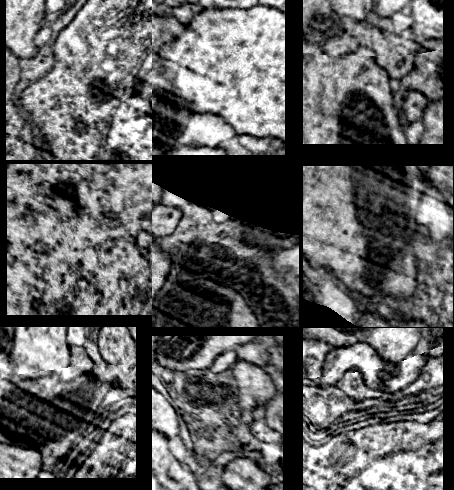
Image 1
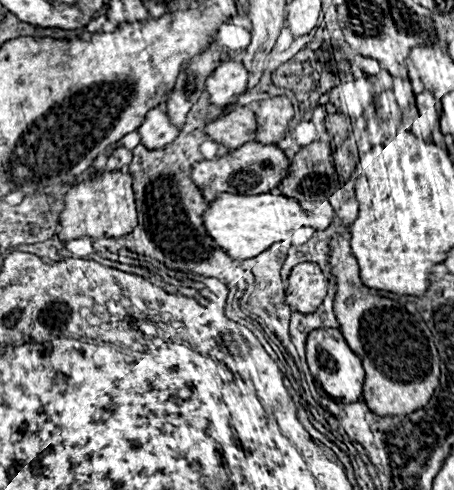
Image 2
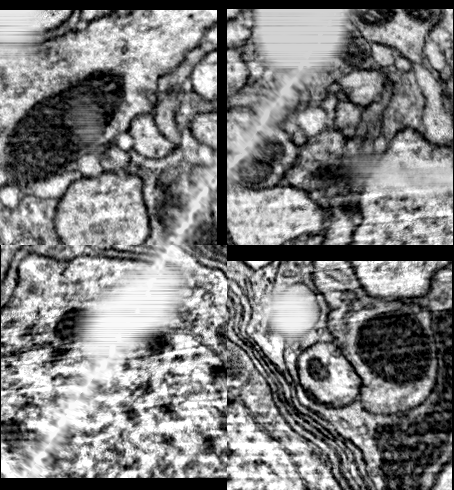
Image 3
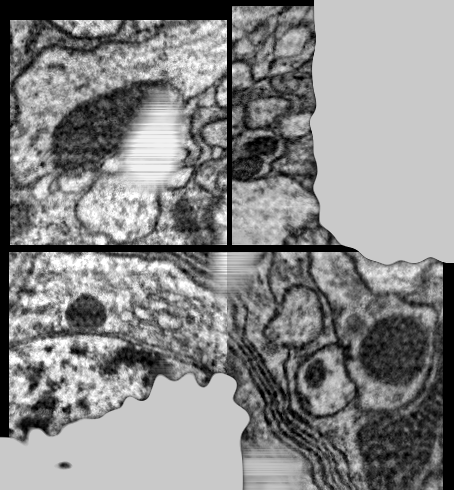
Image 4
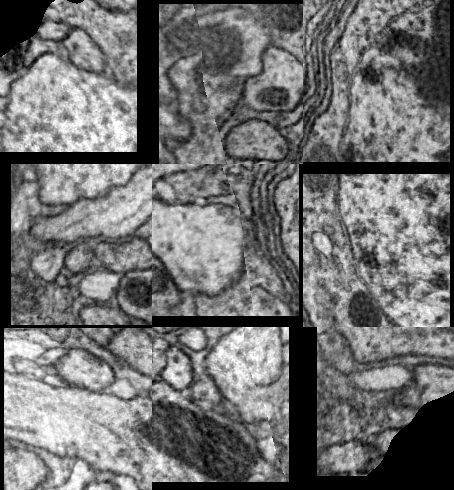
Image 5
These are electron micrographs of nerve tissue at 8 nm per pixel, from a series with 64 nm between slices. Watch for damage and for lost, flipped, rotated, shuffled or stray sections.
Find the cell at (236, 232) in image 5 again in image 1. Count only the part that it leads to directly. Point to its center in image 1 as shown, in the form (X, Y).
(42, 349)

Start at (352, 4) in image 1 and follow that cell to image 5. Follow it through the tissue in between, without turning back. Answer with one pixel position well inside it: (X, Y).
(82, 368)

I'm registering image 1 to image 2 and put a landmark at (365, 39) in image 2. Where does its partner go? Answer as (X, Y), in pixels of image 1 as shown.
(194, 354)

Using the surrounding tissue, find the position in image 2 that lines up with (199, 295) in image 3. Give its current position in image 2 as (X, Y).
(172, 324)

